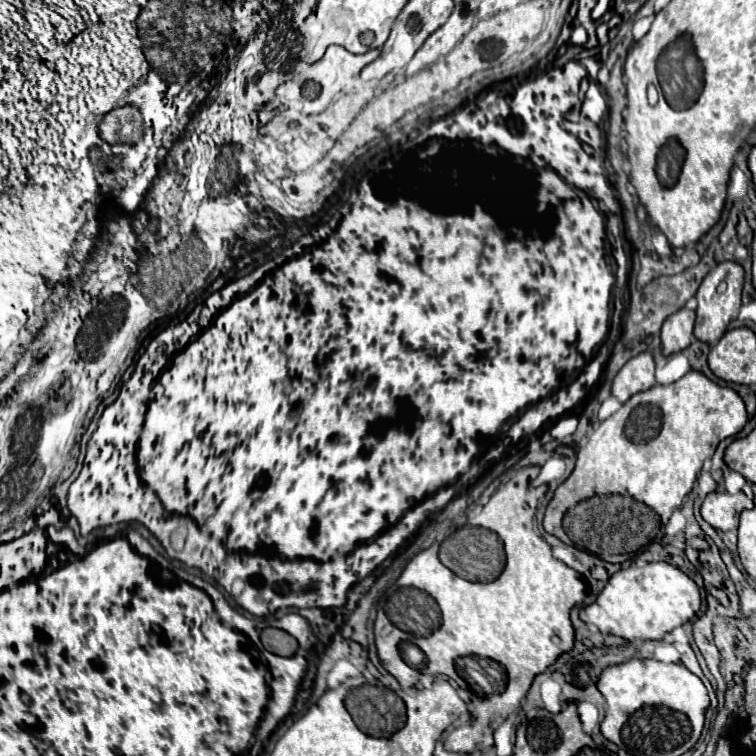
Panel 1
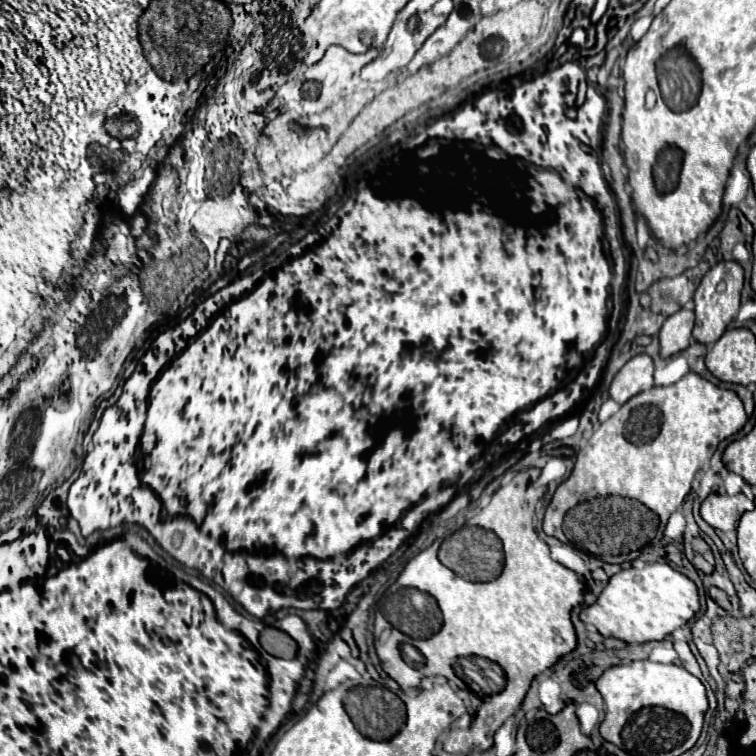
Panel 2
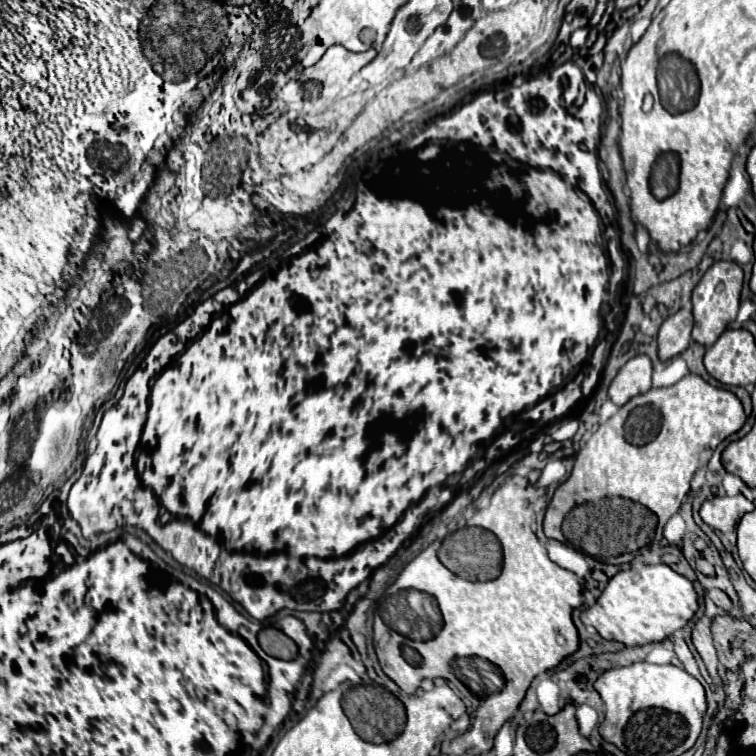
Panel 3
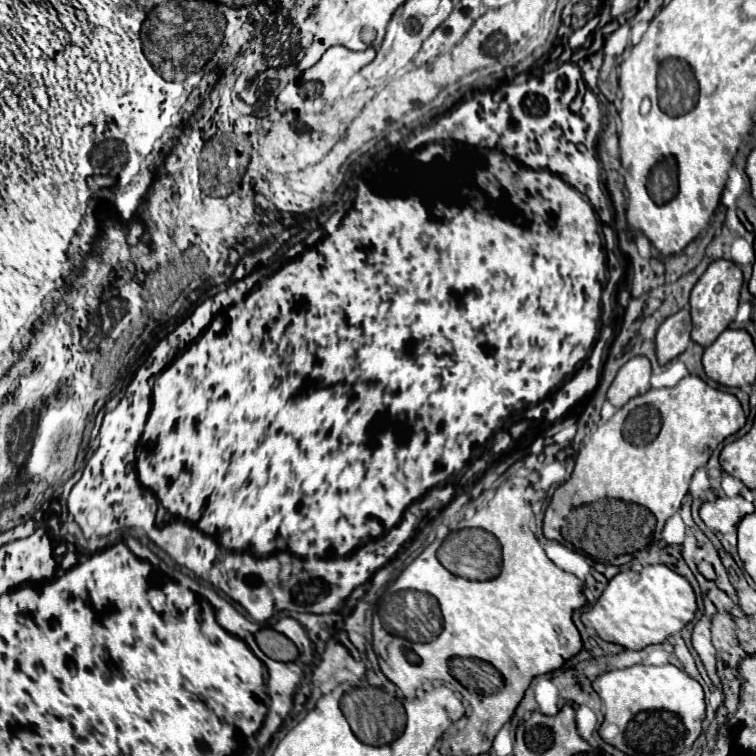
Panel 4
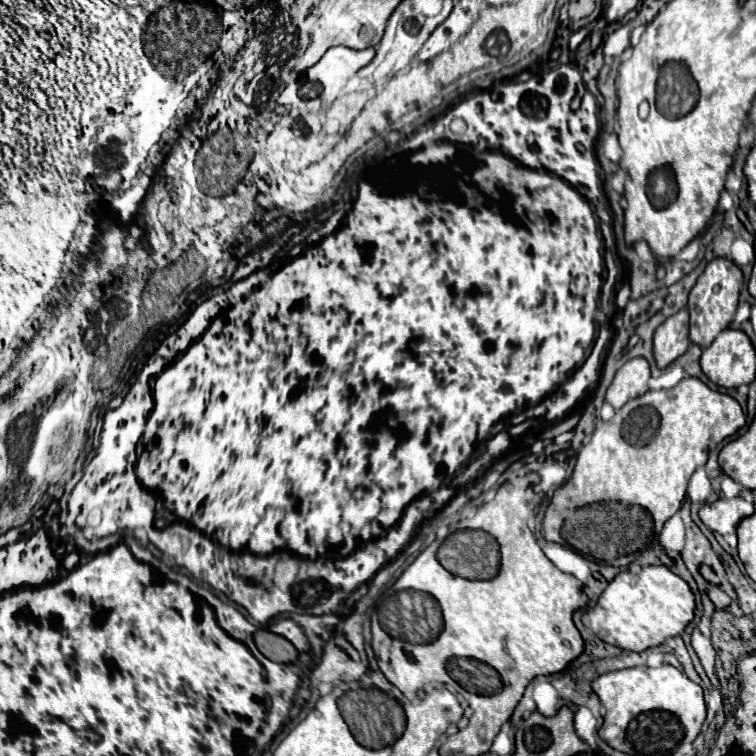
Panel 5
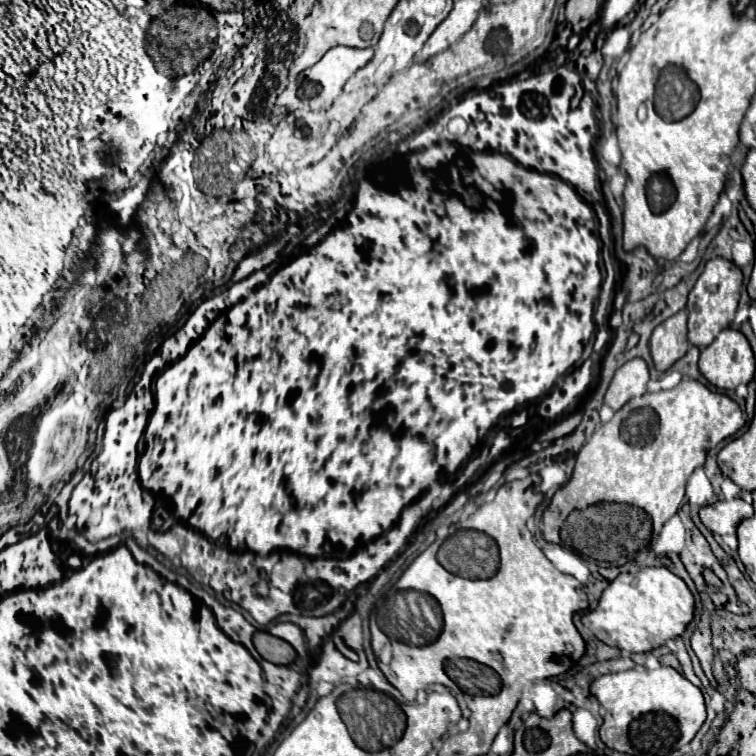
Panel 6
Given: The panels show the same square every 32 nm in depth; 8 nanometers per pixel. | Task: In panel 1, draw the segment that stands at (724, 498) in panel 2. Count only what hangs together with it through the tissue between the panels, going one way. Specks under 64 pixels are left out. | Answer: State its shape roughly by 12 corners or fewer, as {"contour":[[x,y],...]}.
{"contour":[[710,492],[702,518],[726,532],[738,526],[740,512],[754,508],[744,492]]}

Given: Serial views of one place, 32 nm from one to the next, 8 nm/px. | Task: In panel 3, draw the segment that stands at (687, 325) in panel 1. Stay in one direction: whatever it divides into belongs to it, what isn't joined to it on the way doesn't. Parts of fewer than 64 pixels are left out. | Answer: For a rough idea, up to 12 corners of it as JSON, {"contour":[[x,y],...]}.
{"contour":[[692,310],[668,316],[658,332],[662,362],[690,344]]}

